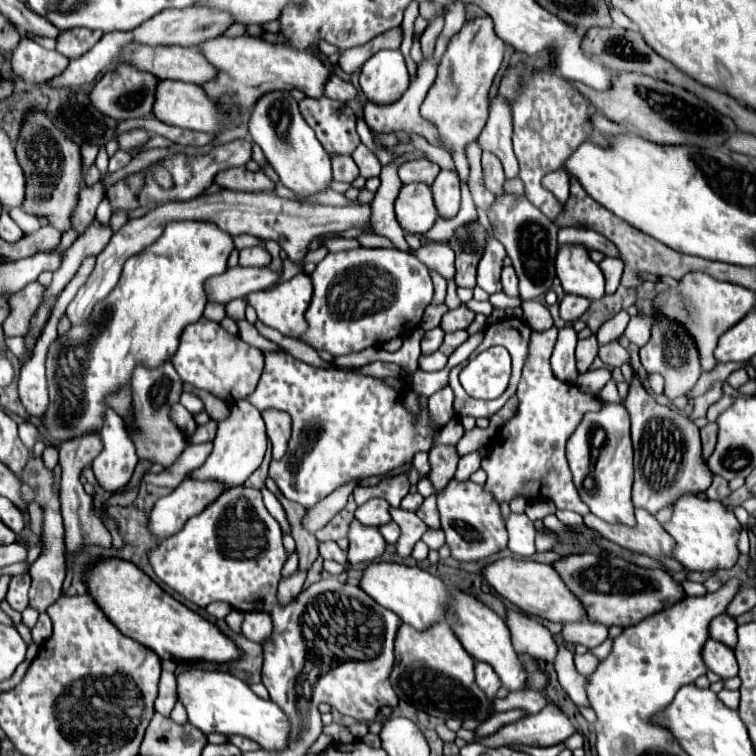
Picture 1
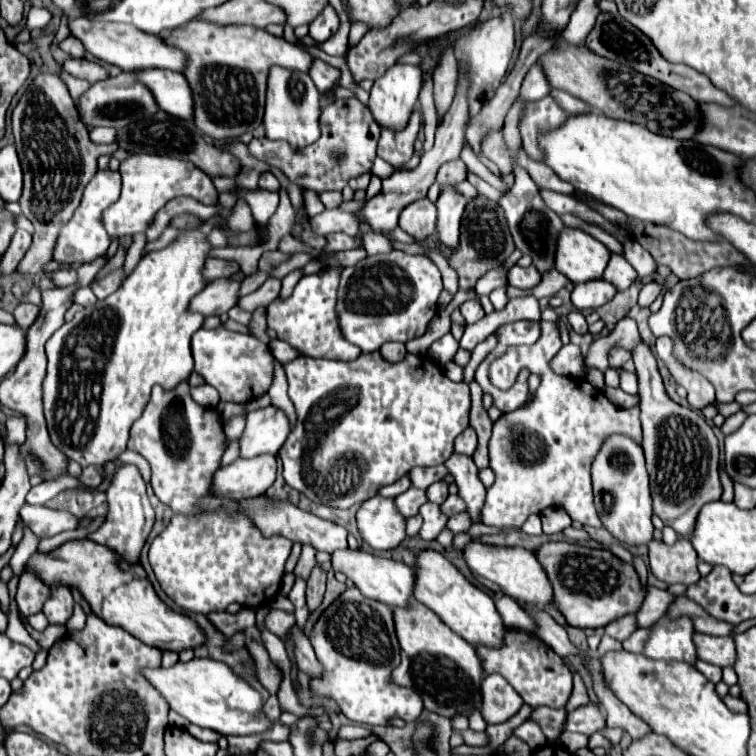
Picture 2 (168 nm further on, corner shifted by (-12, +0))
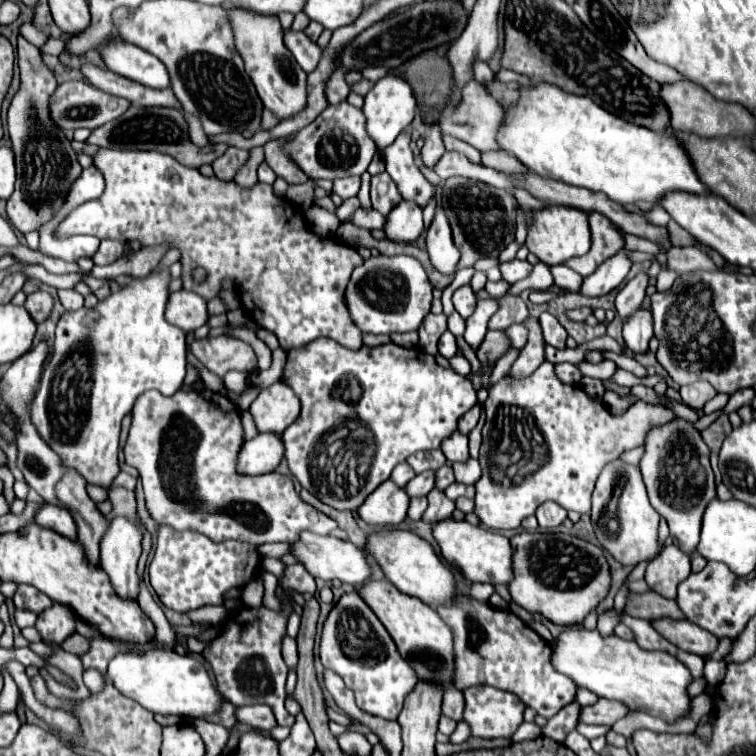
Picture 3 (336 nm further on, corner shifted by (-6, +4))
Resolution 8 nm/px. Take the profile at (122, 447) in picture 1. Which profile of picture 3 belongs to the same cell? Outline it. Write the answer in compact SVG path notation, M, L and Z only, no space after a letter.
M116 516L110 520L102 540L100 540L100 564L110 576L110 582L114 584L114 590L122 598L138 598L138 558L142 554L142 538L144 538L144 524L140 518L126 518Z

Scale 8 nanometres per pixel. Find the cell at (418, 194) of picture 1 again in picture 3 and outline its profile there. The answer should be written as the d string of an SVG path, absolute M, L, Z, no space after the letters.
M402 200L386 218L384 232L392 242L414 242L424 230L422 208L412 200Z

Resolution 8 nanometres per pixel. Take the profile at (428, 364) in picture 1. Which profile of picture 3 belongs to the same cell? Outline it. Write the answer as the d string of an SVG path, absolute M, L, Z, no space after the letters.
M488 330L482 344L476 351L479 361L490 366L490 370L482 374L482 387L488 386L496 361L507 352L509 347L510 339L504 330Z

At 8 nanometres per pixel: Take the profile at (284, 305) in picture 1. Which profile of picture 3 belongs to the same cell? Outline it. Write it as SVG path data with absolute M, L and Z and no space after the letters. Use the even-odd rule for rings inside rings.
M100 148L100 152L94 156L94 166L104 174L106 178L106 190L104 194L98 198L98 200L92 200L92 202L86 202L82 206L78 206L74 212L70 212L70 216L58 226L58 236L74 236L74 234L92 234L100 240L104 238L114 238L114 240L124 240L124 242L130 242L130 240L140 240L142 246L158 246L158 244L164 244L168 242L170 248L178 248L182 252L182 280L184 280L184 288L186 290L192 290L192 292L198 292L200 296L206 296L206 300L212 300L218 292L220 292L220 280L222 278L232 278L238 286L238 294L240 294L240 302L242 302L242 310L246 312L248 318L254 318L254 322L258 322L262 328L270 330L276 334L276 338L280 340L280 346L288 352L292 348L302 348L306 346L310 340L316 340L316 338L332 338L336 340L338 344L350 348L350 350L358 350L362 346L362 334L358 332L358 328L354 328L352 320L350 320L350 314L346 312L346 304L344 304L344 288L346 288L346 280L350 278L350 272L362 264L362 258L360 254L356 252L356 248L352 246L344 246L336 240L322 240L318 238L312 230L310 230L310 224L306 222L304 214L290 202L290 200L282 200L278 196L274 196L272 192L272 186L270 184L262 184L258 182L254 188L250 190L244 190L240 186L236 186L236 182L222 182L218 180L216 176L212 178L206 178L202 176L198 170L194 168L186 168L182 164L178 164L178 160L174 160L172 156L166 156L162 152L142 152L142 150L110 150L110 148ZM196 268L202 268L206 272L206 278L202 282L196 282L194 280L194 270Z

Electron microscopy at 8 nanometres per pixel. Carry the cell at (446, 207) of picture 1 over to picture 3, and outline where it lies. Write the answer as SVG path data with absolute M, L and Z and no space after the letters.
M444 210L436 212L430 228L426 230L426 248L434 268L440 272L454 272L460 260L460 252L452 242L452 230Z

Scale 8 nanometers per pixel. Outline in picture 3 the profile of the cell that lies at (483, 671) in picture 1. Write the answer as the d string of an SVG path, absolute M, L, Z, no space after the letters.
M472 686L464 690L464 720L478 738L508 738L522 722L524 704L512 692L494 686Z

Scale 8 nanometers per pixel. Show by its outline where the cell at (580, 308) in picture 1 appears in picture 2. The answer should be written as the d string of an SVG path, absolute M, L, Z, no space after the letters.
M588 280L588 284L578 284L572 292L572 304L578 310L594 310L614 298L616 286L608 280Z

